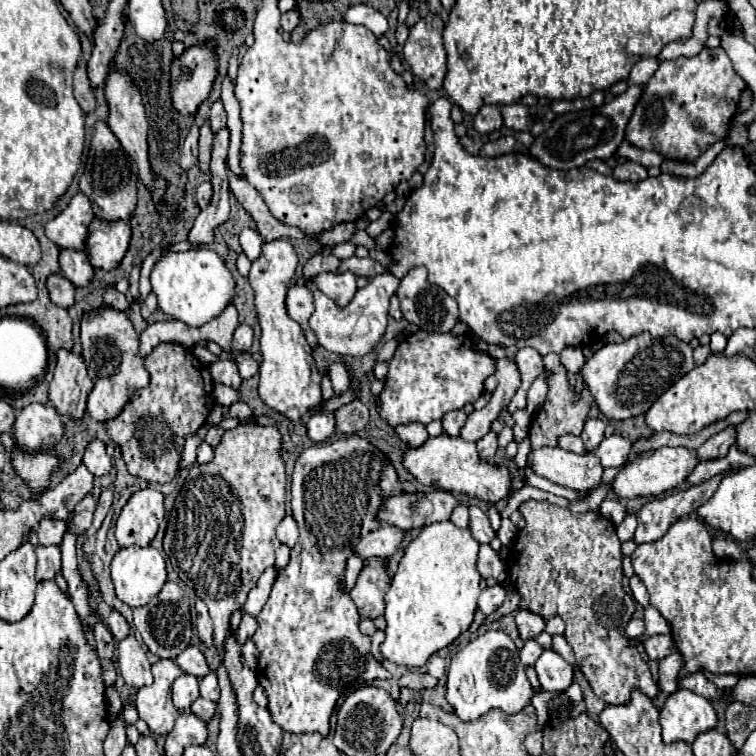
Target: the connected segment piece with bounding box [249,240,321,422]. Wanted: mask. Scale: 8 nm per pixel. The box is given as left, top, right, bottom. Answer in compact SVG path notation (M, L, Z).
M287 240L265 242L259 260L251 264L249 282L255 290L255 306L261 324L261 354L263 362L259 366L259 398L283 414L285 418L297 422L303 414L313 412L321 404L321 374L315 368L311 346L305 340L301 326L287 316L285 294L291 276L297 268L297 254Z

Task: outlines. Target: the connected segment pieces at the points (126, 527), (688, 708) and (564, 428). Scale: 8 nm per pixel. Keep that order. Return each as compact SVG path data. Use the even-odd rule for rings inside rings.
M151 486L131 494L115 524L115 538L121 548L147 546L165 518L163 494Z
M679 688L667 696L659 714L659 724L663 728L663 742L683 740L691 744L697 734L715 728L717 714L707 698Z
M555 366L555 374L551 376L549 380L549 394L547 394L547 400L543 404L543 408L535 414L533 422L531 422L531 428L529 428L529 440L531 440L531 450L539 450L543 446L551 446L555 448L557 446L557 438L563 436L563 434L575 434L579 436L581 430L583 430L583 424L587 420L587 414L589 414L589 408L593 404L593 398L591 398L591 392L587 386L583 386L583 390L577 394L575 388L569 386L567 382L567 376L563 372L563 366Z

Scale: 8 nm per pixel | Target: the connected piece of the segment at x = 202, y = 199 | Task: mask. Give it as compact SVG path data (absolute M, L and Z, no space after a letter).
M203 182L201 186L197 186L197 192L195 192L195 200L197 200L197 206L199 208L207 208L209 200L211 200L211 182Z

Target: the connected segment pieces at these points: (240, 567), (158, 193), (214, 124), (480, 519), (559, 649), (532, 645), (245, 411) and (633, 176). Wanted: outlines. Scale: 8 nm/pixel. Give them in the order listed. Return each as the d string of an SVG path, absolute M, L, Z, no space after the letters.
M247 424L227 430L221 444L215 448L215 458L209 464L195 464L175 498L175 516L167 524L163 538L163 550L169 556L177 576L195 590L195 594L207 604L215 628L215 646L223 658L223 640L227 636L227 624L233 610L241 608L249 590L265 568L275 564L275 550L279 540L275 536L277 524L285 516L285 466L279 456L281 434L275 426Z
M113 66L113 70L109 72L109 76L107 76L107 80L105 80L105 98L107 98L107 106L109 106L109 118L107 118L109 128L113 130L113 134L117 136L117 140L121 142L121 146L125 148L125 152L127 152L127 154L133 158L133 162L137 164L137 168L139 168L139 178L147 184L147 188L151 188L153 198L155 198L155 200L161 200L163 194L165 194L165 182L159 180L159 178L151 172L151 166L149 166L149 158L147 158L147 128L149 128L149 124L147 124L147 116L145 116L145 110L143 110L143 102L137 100L137 90L135 90L135 86L131 86L131 78L127 78L127 74L119 74L119 70L115 70L115 66Z
M217 100L217 102L213 104L209 118L211 118L211 128L213 128L213 132L219 132L221 128L225 128L227 116L225 116L225 106L223 106L221 100Z
M469 506L469 514L471 514L469 528L471 528L473 536L477 538L477 542L479 544L489 544L495 538L495 530L491 528L487 514L479 506Z
M553 636L553 650L555 650L557 654L561 654L571 666L575 666L575 654L573 654L571 646L567 644L567 640L565 640L563 636Z
M535 639L528 640L527 644L521 648L521 662L523 662L525 666L533 666L542 652L543 648L537 644Z
M241 400L231 405L228 413L224 416L224 418L237 418L239 420L246 417L251 417L251 410L249 410L249 406Z
M623 162L613 170L613 178L621 182L639 182L647 178L647 170L641 164L635 162Z

